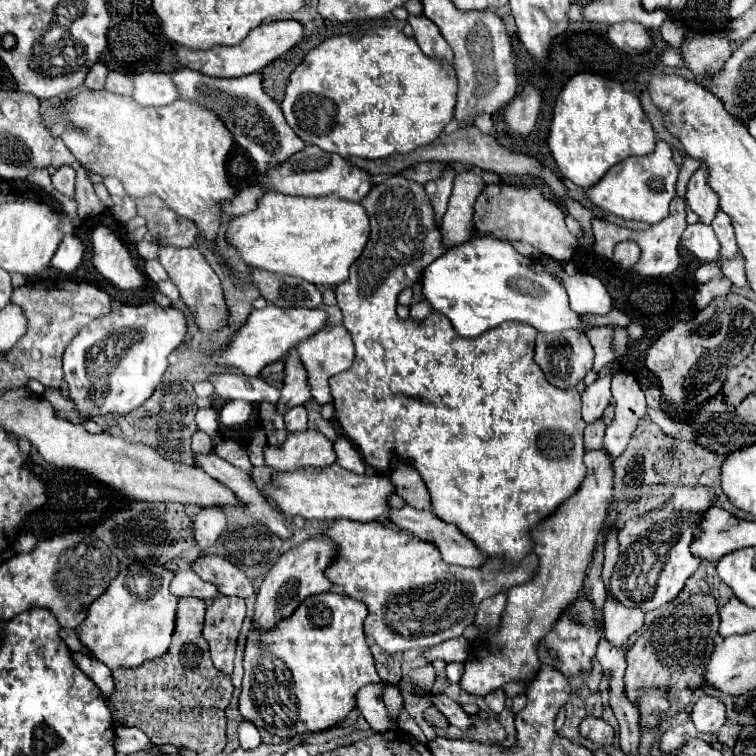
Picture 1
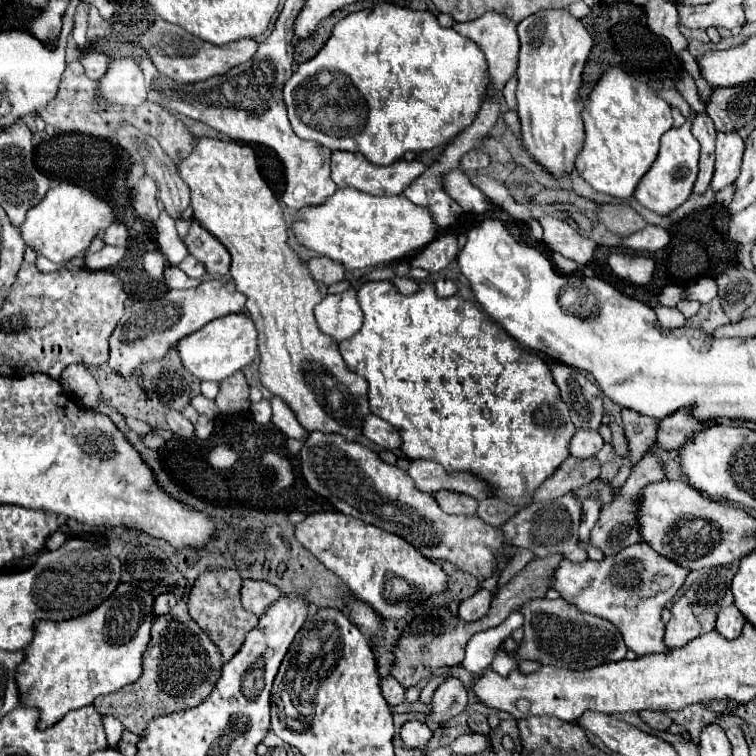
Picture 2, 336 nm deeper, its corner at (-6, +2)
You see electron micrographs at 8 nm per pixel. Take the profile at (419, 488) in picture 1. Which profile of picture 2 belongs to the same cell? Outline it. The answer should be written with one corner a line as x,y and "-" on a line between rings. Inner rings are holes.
440,490
434,494
434,498
448,514
476,514
476,508
478,508
478,502
472,496
466,496
460,492

